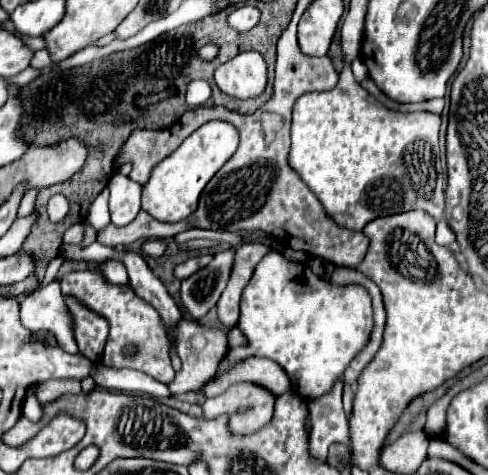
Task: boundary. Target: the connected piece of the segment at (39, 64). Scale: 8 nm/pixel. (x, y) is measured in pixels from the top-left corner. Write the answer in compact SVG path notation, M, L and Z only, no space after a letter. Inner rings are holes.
M40 49L40 51L34 53L30 65L36 67L36 69L44 69L44 67L50 65L50 63L52 63L52 59L50 59L50 51L48 51L48 49Z

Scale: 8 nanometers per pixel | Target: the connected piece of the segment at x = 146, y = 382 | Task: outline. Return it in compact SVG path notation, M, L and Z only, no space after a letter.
M94 363L94 369L90 371L92 379L96 381L98 387L104 389L112 389L112 391L124 391L124 393L140 394L148 393L156 399L168 397L170 389L152 379L150 375L142 373L142 371L134 371L134 369L114 369L114 367L106 367L102 363Z

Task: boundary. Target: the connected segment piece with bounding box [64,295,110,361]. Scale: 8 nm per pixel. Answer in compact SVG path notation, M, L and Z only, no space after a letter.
M66 295L64 301L74 315L74 337L80 353L86 355L90 361L100 361L102 349L108 339L110 323L106 323L106 319L96 311L88 309L82 301L76 301L72 295Z

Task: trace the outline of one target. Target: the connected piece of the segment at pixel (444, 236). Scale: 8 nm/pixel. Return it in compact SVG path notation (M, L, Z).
M440 221L440 223L438 223L438 229L436 229L436 241L438 241L438 245L448 247L454 239L456 239L456 237L454 237L452 229L450 229L444 221Z

